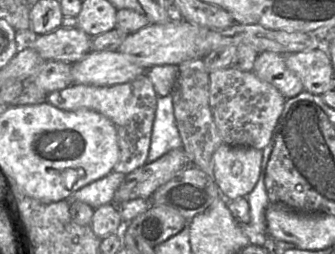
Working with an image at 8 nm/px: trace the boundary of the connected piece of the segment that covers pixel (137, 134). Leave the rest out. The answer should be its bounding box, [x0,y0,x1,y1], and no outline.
[46,73,157,175]

